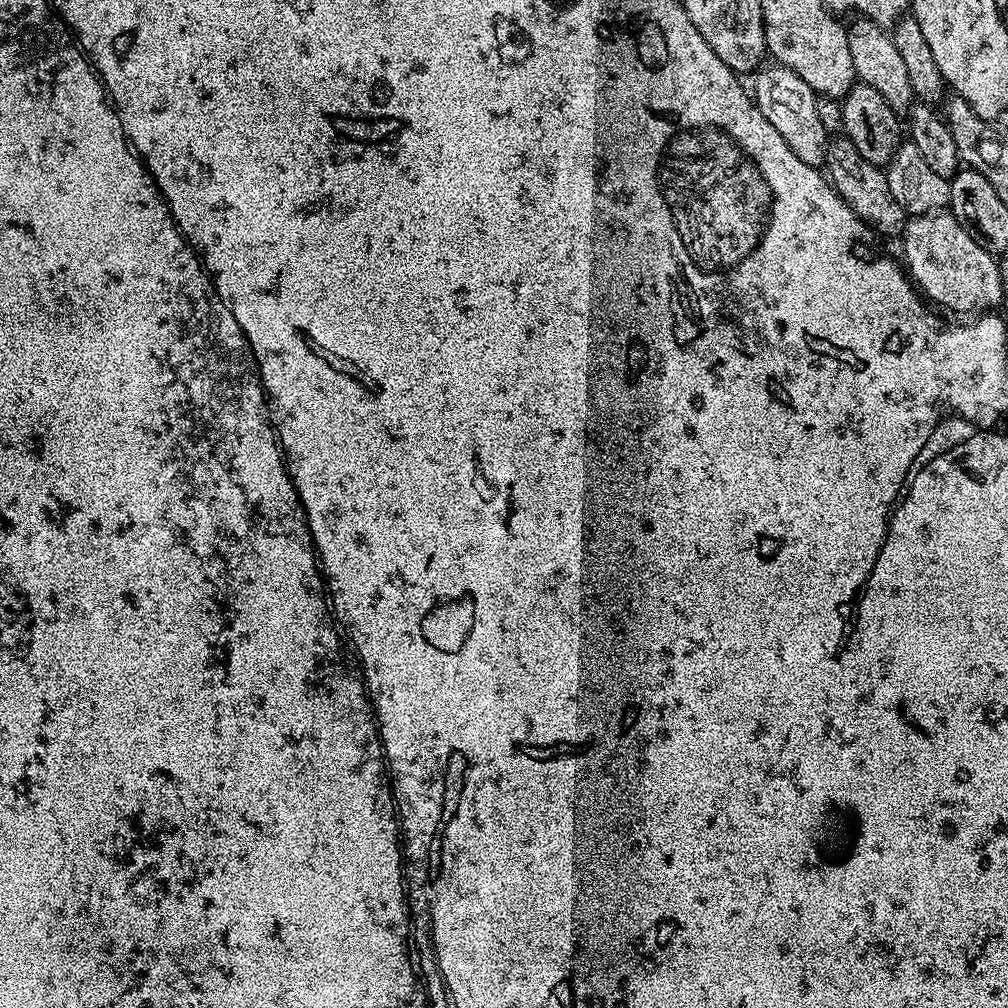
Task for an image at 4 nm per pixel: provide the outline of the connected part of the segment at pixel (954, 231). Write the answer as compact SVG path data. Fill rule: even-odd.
M947 211L912 216L904 225L903 240L903 263L906 265L907 275L933 305L941 304L942 307L953 308L956 312L980 314L985 310L995 309L992 307L1006 296L997 257L982 250L982 246L974 242L968 229Z

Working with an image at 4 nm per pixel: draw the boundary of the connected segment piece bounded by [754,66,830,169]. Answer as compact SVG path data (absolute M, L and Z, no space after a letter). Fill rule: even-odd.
M764 66L755 73L756 92L754 91L754 103L758 110L762 110L762 118L782 134L786 146L802 158L814 169L819 169L825 163L828 146L830 143L829 132L823 128L818 116L818 97L797 72L791 72L788 68L779 66Z

